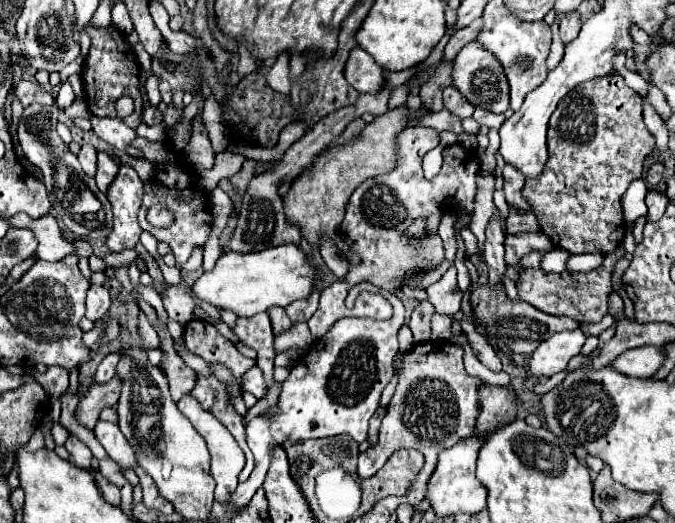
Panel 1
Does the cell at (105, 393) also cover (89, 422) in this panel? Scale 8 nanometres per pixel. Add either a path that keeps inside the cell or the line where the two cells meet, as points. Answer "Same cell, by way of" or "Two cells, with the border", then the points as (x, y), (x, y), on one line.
Same cell, by way of (90, 405)

